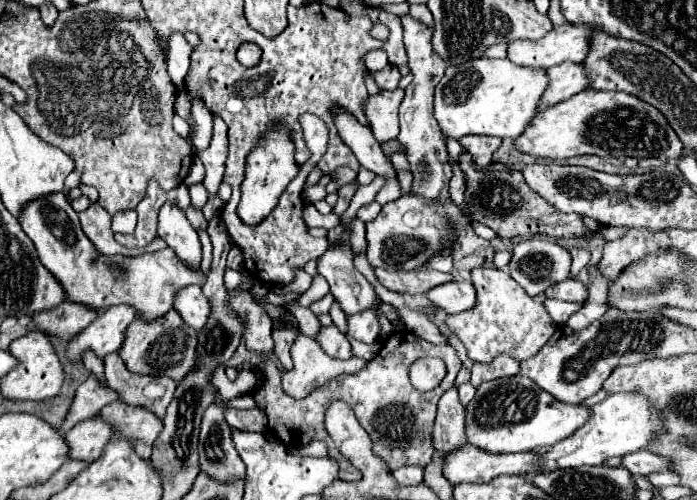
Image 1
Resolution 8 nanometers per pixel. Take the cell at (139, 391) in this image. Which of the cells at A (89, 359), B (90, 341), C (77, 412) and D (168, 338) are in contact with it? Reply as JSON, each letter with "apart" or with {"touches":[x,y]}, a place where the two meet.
{"A":{"touches":[103,371]},"B":{"touches":[110,352]},"C":{"touches":[114,389]},"D":{"touches":[144,373]}}

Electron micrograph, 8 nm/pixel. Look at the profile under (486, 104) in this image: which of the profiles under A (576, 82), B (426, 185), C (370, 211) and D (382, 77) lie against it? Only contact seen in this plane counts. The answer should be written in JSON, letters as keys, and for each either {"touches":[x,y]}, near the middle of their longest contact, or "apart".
{"A":{"touches":[546,89]},"B":{"touches":[433,105]},"C":"apart","D":"apart"}

